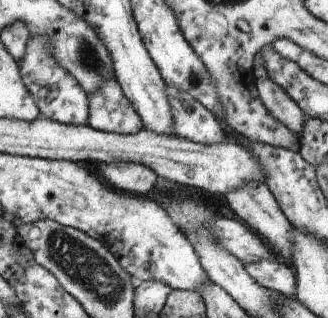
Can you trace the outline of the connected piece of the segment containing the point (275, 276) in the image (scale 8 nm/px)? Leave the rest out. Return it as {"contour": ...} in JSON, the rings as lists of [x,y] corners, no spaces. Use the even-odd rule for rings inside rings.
{"contour":[[[279,259],[263,260],[245,265],[247,273],[260,285],[274,290],[287,298],[297,291],[297,280],[293,267]]]}

